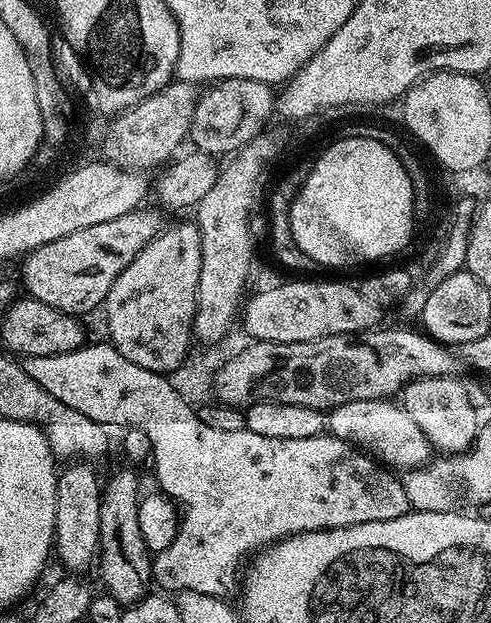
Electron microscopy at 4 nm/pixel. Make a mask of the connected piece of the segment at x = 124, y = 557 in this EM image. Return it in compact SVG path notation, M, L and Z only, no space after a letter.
M124 466L110 477L109 483L107 479L103 487L101 508L99 509L99 533L101 534L99 567L101 563L101 579L105 582L104 590L122 605L132 605L138 603L147 594L145 579L147 583L147 576L151 571L151 553L146 550L143 535L139 533L139 513L137 512L139 490L137 491L137 475L133 472L136 470L132 466Z

